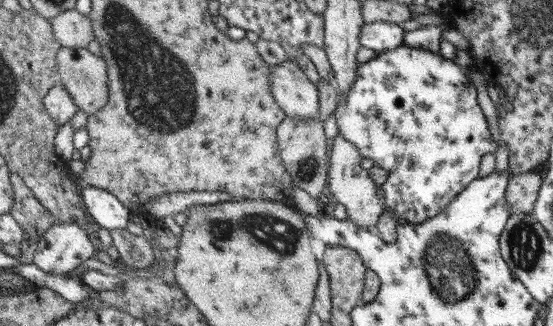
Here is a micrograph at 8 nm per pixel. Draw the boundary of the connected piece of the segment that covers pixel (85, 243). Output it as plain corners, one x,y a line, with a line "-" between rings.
60,222
49,228
37,242
33,263
47,273
67,275
95,256
95,244
87,229
75,222

